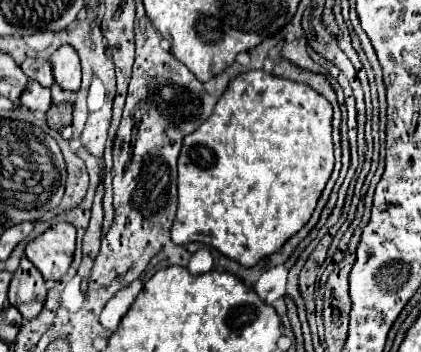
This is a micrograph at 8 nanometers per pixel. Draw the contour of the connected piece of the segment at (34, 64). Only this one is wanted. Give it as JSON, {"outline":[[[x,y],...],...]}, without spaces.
{"outline":[[[26,59],[22,63],[22,71],[38,81],[42,87],[52,87],[54,85],[54,75],[52,75],[52,67],[50,67],[50,61],[46,59]]]}

